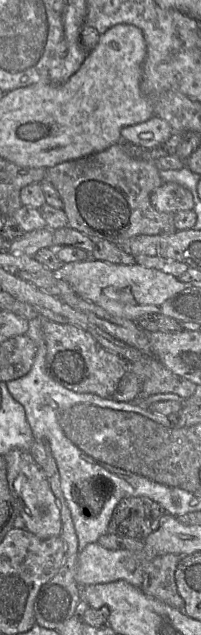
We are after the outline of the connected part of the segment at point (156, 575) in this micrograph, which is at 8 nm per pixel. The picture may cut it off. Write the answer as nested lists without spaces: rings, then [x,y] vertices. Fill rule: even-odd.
[[[173,553],[155,557],[145,568],[141,590],[147,596],[184,611],[185,602],[178,592],[175,580],[180,558]]]

